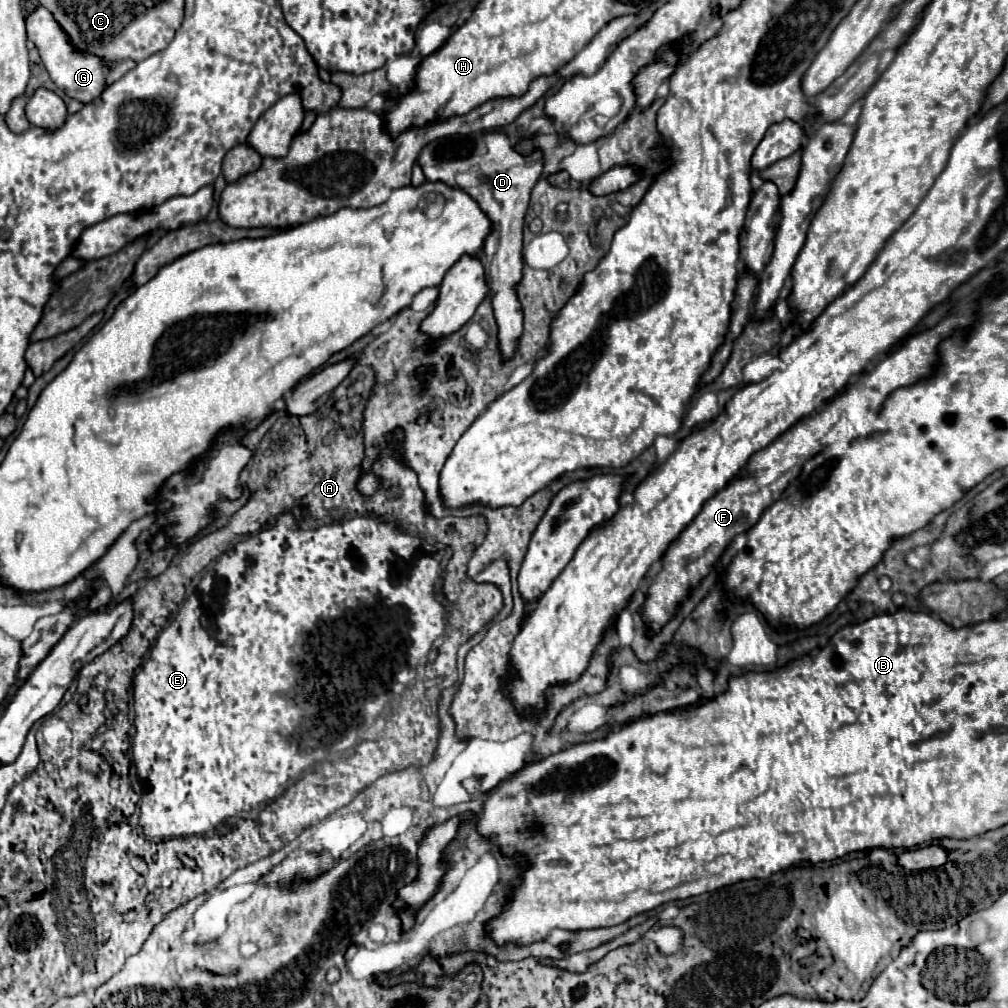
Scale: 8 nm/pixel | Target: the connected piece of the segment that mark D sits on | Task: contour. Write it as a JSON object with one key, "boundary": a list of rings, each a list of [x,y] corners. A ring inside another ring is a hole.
{"boundary":[[[483,133],[483,137],[453,135],[451,139],[435,139],[421,149],[417,163],[429,181],[443,181],[451,187],[457,187],[457,173],[465,173],[471,167],[479,167],[481,171],[479,185],[469,189],[469,193],[481,203],[481,209],[493,221],[493,231],[485,241],[485,255],[481,257],[481,263],[485,267],[485,279],[491,291],[491,305],[499,327],[499,351],[503,361],[507,361],[515,355],[519,337],[523,333],[523,311],[517,297],[517,285],[523,273],[523,217],[529,207],[529,193],[541,175],[543,157],[539,151],[529,157],[521,157],[513,151],[513,143],[505,133]]]}

